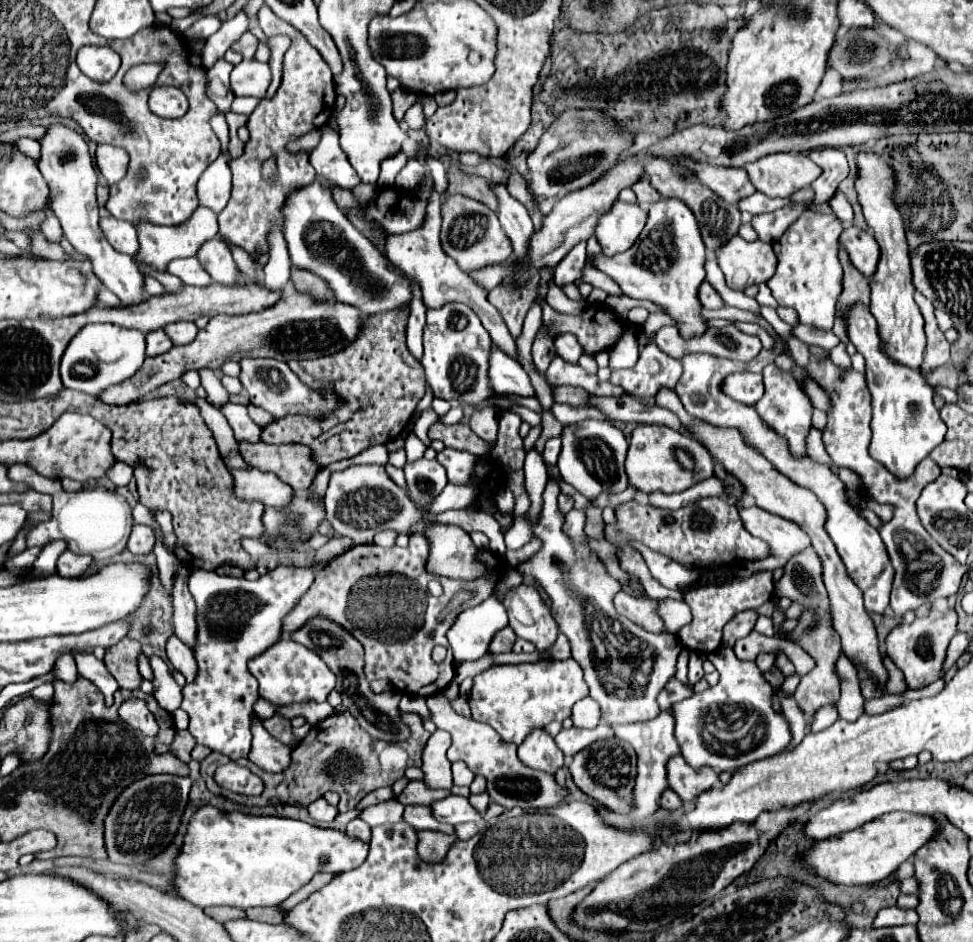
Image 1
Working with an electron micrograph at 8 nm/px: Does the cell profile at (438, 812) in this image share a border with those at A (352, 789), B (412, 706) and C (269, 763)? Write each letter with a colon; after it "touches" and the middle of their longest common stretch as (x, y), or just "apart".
A: apart
B: apart
C: apart

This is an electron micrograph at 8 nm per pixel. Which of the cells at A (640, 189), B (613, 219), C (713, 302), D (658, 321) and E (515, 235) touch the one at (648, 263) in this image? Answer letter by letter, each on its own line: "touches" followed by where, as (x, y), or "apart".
A: touches (654, 201)
B: touches (633, 242)
C: touches (697, 295)
D: touches (672, 317)
E: apart

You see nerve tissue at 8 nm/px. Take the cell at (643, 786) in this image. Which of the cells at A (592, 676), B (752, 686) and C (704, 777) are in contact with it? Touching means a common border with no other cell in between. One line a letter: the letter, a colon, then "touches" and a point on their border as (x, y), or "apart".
A: touches (637, 722)
B: touches (673, 732)
C: touches (666, 769)

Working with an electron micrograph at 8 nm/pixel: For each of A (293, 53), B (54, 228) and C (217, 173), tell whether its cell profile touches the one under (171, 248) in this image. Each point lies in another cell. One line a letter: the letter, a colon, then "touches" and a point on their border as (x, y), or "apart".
A: touches (217, 225)
B: apart
C: touches (209, 208)

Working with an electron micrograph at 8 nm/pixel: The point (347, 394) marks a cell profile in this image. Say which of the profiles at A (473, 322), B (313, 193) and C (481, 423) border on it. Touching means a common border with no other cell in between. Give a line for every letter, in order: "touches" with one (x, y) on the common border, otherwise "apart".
A: touches (423, 371)
B: touches (388, 312)
C: apart

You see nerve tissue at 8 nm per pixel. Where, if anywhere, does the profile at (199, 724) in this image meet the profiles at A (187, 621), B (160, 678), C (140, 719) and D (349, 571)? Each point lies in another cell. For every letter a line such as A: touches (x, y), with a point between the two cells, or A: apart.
A: touches (195, 605)
B: touches (182, 697)
C: apart
D: touches (296, 602)

